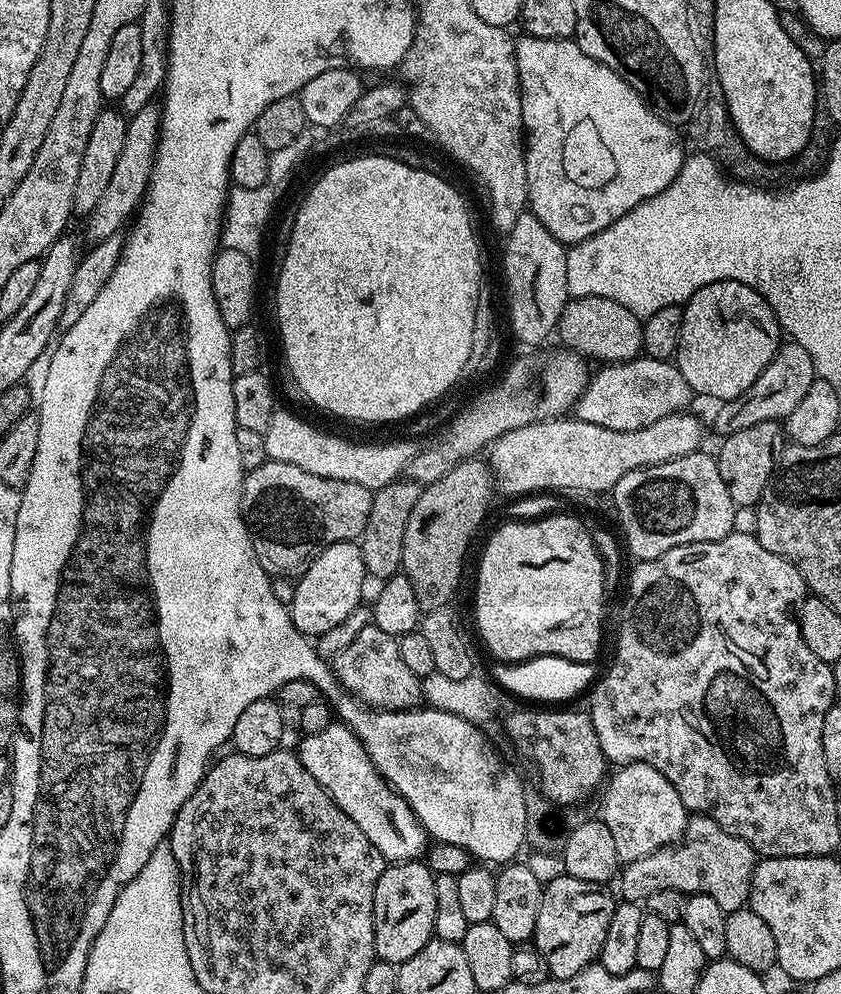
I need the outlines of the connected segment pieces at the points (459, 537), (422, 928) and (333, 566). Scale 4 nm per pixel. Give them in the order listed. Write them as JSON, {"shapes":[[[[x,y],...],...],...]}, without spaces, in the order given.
{"shapes":[[[[464,458],[459,462],[461,464],[453,463],[438,481],[421,489],[418,503],[410,514],[410,522],[406,522],[406,538],[402,538],[402,572],[410,578],[414,594],[418,594],[418,602],[424,610],[443,608],[451,601],[448,599],[455,594],[460,575],[464,572],[464,555],[472,544],[472,535],[479,530],[492,504],[494,477],[491,467],[485,461],[483,464],[480,458]]],[[[401,860],[387,865],[378,878],[378,886],[374,890],[374,910],[372,925],[374,926],[374,942],[377,957],[399,966],[422,946],[434,939],[434,882],[436,876],[427,863],[420,860]]],[[[339,540],[323,548],[303,576],[295,581],[296,589],[290,599],[290,611],[294,626],[303,636],[318,638],[334,626],[346,622],[356,608],[361,607],[366,573],[362,562],[362,550],[355,540]]]]}

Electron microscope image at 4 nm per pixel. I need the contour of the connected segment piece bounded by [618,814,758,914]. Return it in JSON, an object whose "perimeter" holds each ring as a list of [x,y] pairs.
{"perimeter":[[[696,814],[684,827],[684,835],[679,842],[662,846],[654,850],[654,854],[646,854],[646,858],[638,858],[621,867],[618,873],[618,885],[620,884],[621,892],[619,895],[628,902],[645,902],[652,894],[660,890],[676,890],[683,894],[697,892],[698,894],[710,894],[710,898],[714,898],[714,902],[722,906],[724,913],[737,912],[739,908],[748,904],[757,859],[757,852],[746,842],[742,842],[742,838],[722,830],[722,826],[714,822],[714,818]]]}

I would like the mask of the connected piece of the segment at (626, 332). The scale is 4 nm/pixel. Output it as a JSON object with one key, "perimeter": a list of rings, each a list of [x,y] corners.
{"perimeter":[[[601,295],[579,296],[569,299],[563,308],[556,331],[565,349],[579,353],[593,361],[603,363],[626,363],[637,358],[643,351],[644,328],[641,317],[620,302],[602,298]]]}

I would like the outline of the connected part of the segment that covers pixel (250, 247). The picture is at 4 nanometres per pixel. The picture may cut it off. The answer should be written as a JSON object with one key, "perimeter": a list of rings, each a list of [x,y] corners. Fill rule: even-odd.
{"perimeter":[[[308,125],[294,143],[284,146],[269,155],[266,183],[260,187],[255,187],[254,190],[233,187],[229,191],[228,200],[225,204],[224,220],[220,230],[221,247],[241,251],[242,254],[246,254],[250,258],[259,257],[264,232],[274,208],[287,192],[294,176],[303,166],[306,155],[311,152],[319,138],[318,130],[312,125]]]}

